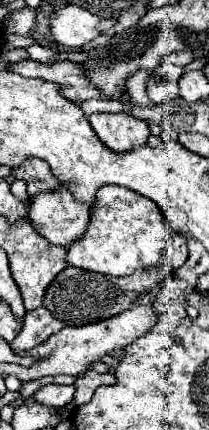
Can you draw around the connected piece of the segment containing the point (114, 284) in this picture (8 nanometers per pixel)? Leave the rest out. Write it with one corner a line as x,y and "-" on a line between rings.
169,232
169,246
165,248
161,262
155,268
145,268
145,270
133,272
131,276
125,276
125,278
111,278
111,276
81,270
75,266
67,266
63,272
59,272
59,276
55,276
55,280
47,288
45,298
43,298
43,306
57,320
61,320
69,326
105,320
109,316
115,316
115,314
127,310
135,302
135,296
139,296
139,292
157,290
169,274
173,274
179,266
183,266
187,262
187,258
189,258
187,240
183,236
179,236
177,232

